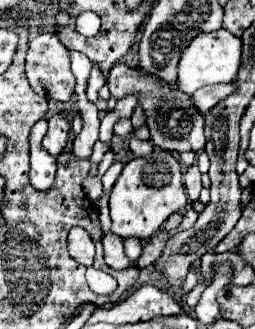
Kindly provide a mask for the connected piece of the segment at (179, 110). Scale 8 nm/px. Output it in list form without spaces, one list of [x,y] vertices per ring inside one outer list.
[[[116,63],[108,75],[108,87],[112,97],[138,95],[138,103],[146,113],[146,125],[150,129],[150,141],[168,151],[200,151],[206,143],[204,139],[204,117],[192,105],[192,97],[180,93],[178,85],[164,85],[158,77],[150,73],[142,73],[140,67],[130,67],[124,63]]]

